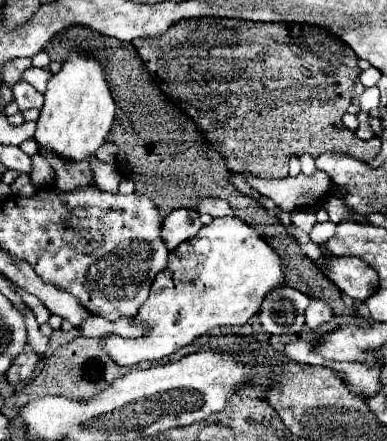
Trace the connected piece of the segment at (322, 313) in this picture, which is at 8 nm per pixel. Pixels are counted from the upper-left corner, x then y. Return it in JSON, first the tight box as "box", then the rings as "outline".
{"box":[305,299,333,331],"outline":[[[311,299],[311,305],[309,305],[309,311],[305,313],[305,319],[307,319],[307,327],[311,331],[317,331],[323,323],[331,321],[333,313],[329,311],[329,305],[321,303],[319,299]]]}

